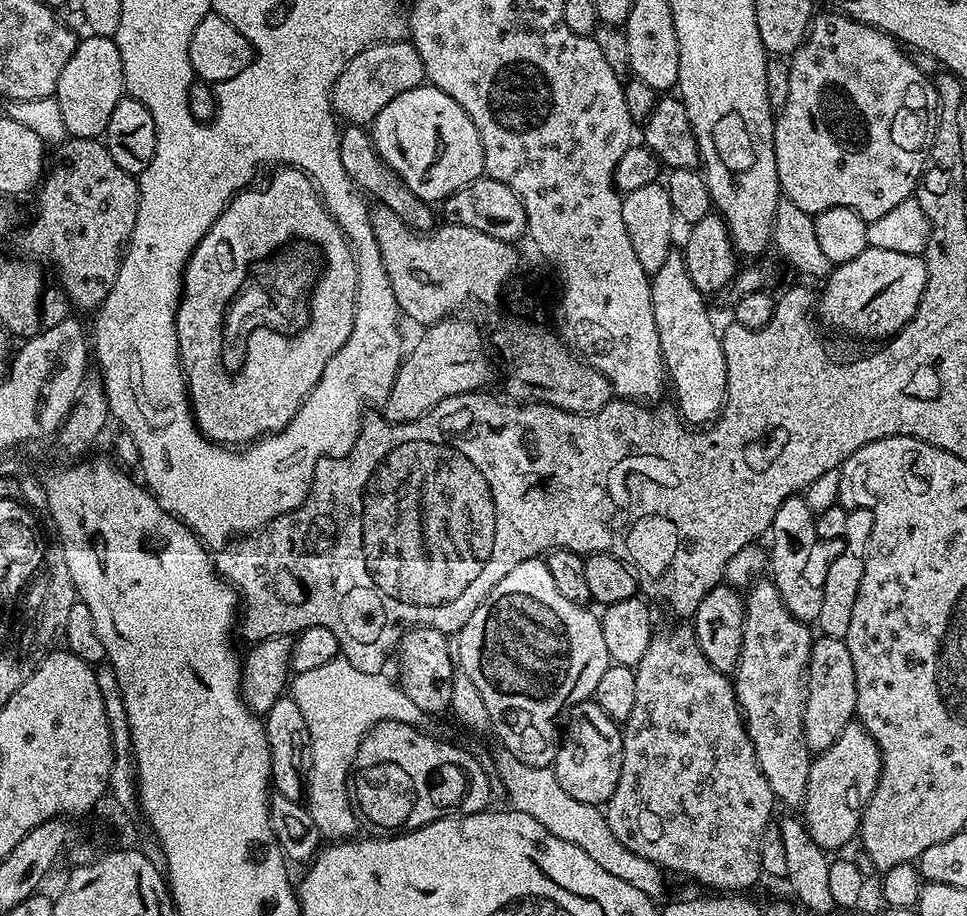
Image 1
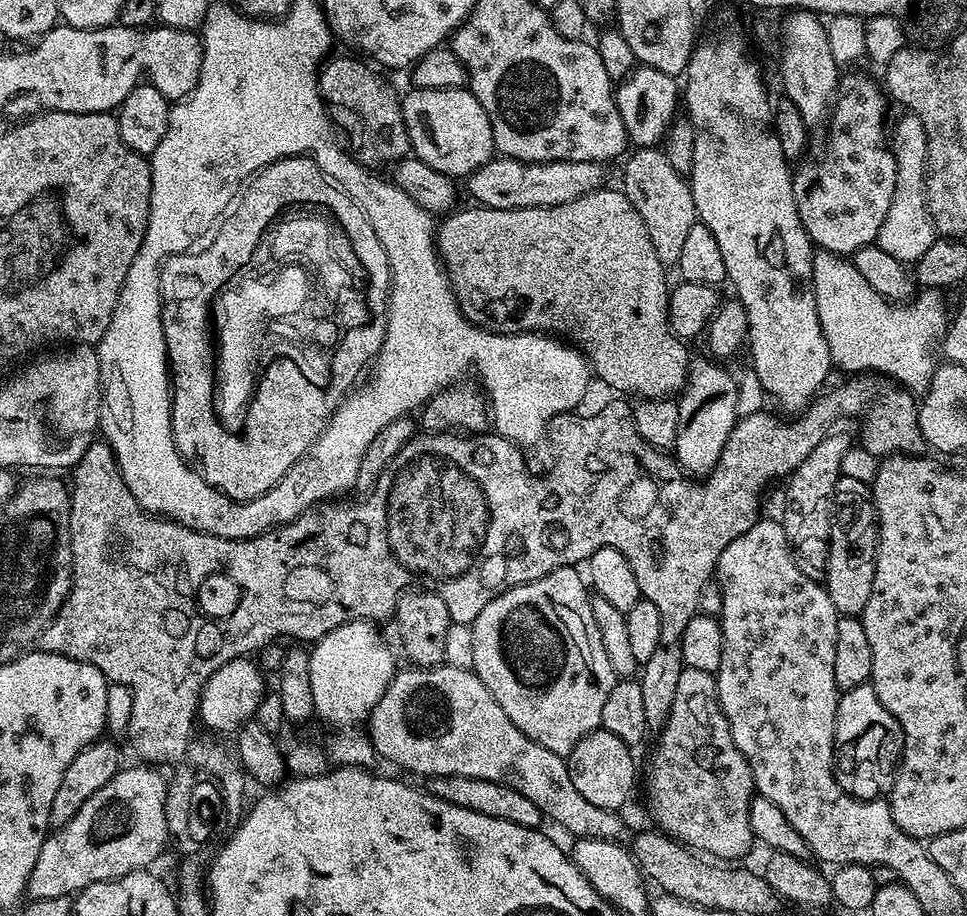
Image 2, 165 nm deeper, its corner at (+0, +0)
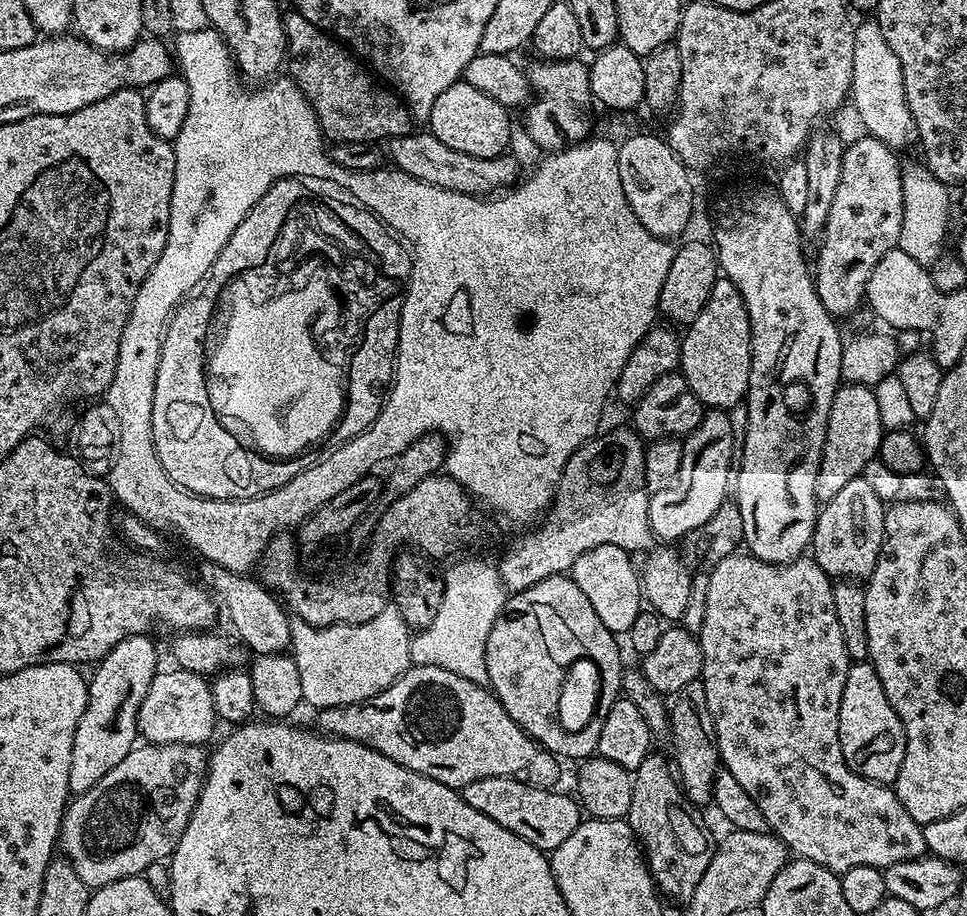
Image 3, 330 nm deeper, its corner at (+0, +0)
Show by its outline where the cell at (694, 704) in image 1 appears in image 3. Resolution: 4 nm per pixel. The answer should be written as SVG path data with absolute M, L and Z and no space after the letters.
M695 680L673 700L676 701L670 704L670 740L676 743L674 768L685 797L697 806L704 806L704 803L707 805L712 799L714 778L722 768L714 722L706 706L706 690L700 680Z

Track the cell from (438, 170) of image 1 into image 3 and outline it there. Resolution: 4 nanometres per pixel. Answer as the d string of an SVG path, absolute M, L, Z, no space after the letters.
M457 82L442 90L438 102L434 102L434 110L430 110L426 124L432 136L438 138L438 142L446 142L450 150L458 150L474 158L494 158L509 151L512 120L508 116L511 116L509 109L494 102L490 94L482 94L482 90L474 90L474 86Z

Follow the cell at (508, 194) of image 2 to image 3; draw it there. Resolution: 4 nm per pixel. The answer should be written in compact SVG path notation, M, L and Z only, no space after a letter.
M413 130L405 136L394 136L387 141L386 156L391 167L410 174L430 186L481 198L488 198L501 190L511 189L521 179L522 171L520 172L512 154L494 158L474 158L470 154L450 150L450 146L446 146L446 142L438 142L438 138L434 138L431 131L423 131Z

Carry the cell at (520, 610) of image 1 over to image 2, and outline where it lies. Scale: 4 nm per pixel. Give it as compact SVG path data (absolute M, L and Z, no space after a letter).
M575 567L559 568L534 582L498 594L470 626L474 654L471 669L476 677L494 694L498 706L506 710L506 718L510 718L526 738L565 758L583 736L601 727L602 705L614 683L610 658L606 658L606 650L602 650L602 638L594 622L589 585L585 577L576 572L579 571Z

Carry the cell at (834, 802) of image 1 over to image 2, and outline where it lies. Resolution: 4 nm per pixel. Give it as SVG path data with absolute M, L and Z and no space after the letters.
M871 683L859 684L847 689L836 701L836 738L834 741L834 771L838 786L859 800L874 800L881 794L891 793L892 784L900 767L900 757L904 755L904 731L902 726L878 702Z

